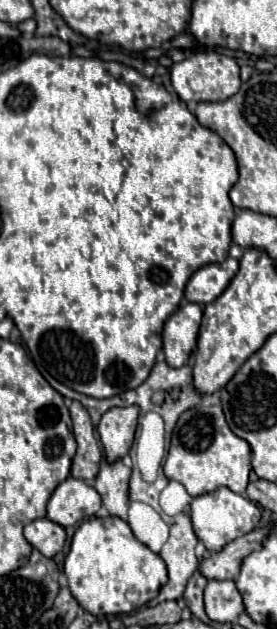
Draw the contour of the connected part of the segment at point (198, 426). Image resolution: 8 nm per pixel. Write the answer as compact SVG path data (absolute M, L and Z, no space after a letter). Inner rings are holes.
M196 405L180 415L168 459L164 463L164 475L168 479L180 481L192 497L212 493L220 487L230 487L234 493L246 493L248 475L250 475L250 445L236 437L222 413L220 405Z

